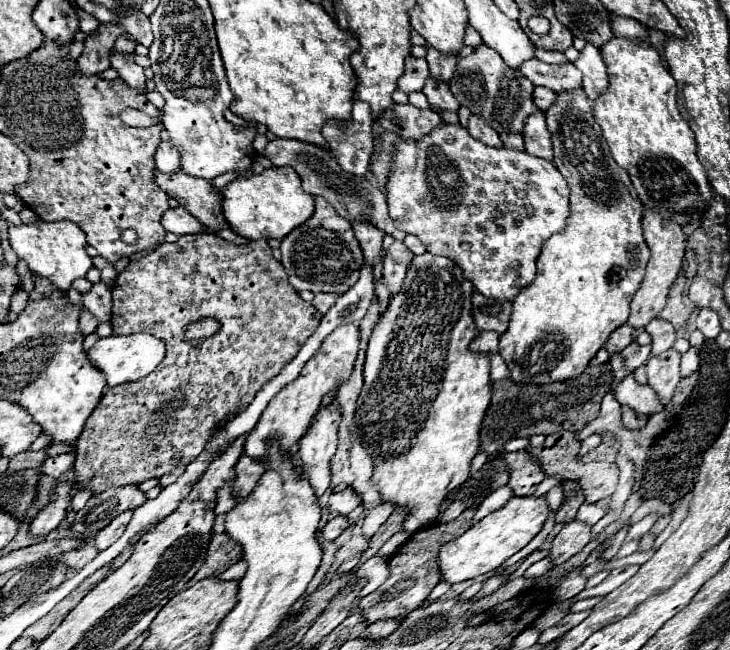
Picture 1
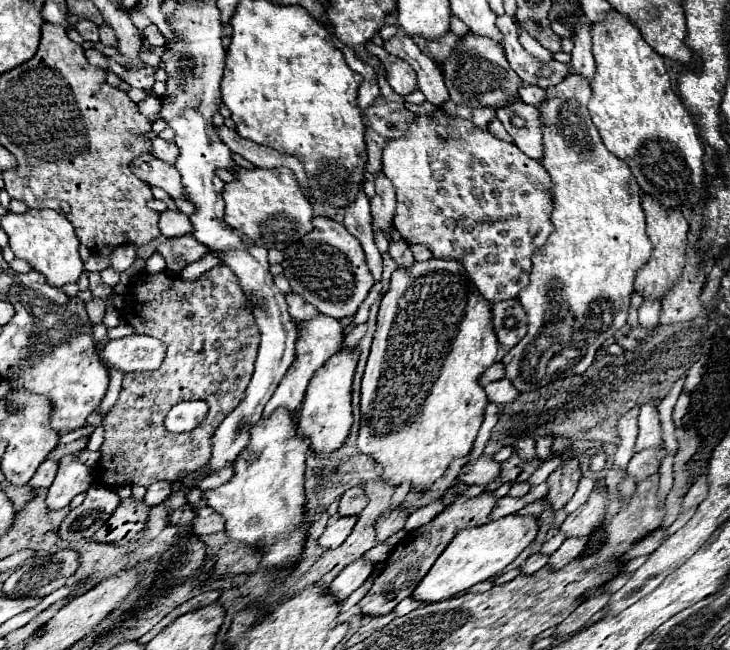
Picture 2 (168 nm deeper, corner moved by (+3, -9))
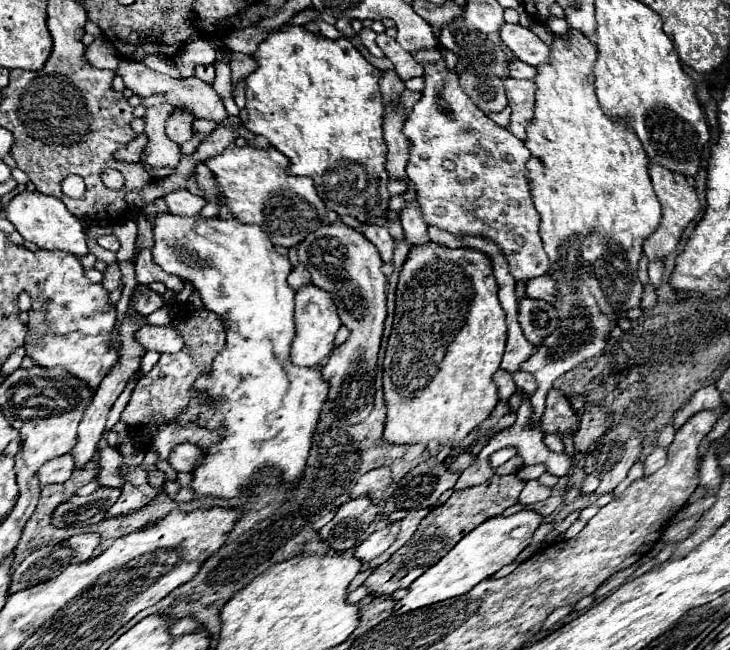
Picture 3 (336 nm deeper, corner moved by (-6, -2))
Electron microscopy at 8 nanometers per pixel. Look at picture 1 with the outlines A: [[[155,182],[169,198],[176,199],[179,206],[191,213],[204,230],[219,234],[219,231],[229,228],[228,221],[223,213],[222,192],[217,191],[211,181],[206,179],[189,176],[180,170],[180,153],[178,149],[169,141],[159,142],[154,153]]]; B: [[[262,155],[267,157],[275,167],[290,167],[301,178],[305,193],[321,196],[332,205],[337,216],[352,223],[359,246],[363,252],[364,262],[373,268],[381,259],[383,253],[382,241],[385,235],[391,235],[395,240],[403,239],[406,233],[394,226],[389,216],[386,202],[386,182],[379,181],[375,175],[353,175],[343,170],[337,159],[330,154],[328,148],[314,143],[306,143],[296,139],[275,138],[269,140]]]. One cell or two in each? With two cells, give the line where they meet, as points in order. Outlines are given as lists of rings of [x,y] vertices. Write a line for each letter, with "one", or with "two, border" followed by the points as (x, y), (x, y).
A: two, border (179, 170), (170, 175), (156, 171)
B: two, border (352, 223), (356, 221), (369, 223), (386, 233)

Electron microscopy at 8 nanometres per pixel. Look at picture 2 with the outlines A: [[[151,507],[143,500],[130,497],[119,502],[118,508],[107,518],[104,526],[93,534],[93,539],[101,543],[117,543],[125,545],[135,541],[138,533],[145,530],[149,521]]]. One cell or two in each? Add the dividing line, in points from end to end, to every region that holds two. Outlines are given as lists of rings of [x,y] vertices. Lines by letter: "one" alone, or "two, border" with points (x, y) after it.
A: one

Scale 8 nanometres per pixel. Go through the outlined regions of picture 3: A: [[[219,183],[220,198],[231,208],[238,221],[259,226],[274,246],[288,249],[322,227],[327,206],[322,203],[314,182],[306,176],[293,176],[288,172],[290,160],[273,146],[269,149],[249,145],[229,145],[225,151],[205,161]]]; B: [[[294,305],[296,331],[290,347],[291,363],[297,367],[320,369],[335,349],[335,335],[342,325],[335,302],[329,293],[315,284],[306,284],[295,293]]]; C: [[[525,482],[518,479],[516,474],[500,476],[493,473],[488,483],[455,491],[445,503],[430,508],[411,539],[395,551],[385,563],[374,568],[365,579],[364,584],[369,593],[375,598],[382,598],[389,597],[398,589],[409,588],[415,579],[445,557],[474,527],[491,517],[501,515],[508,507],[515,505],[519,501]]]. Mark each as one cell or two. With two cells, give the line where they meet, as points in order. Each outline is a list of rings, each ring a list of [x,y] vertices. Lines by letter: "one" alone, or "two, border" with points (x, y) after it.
A: one
B: one
C: one

